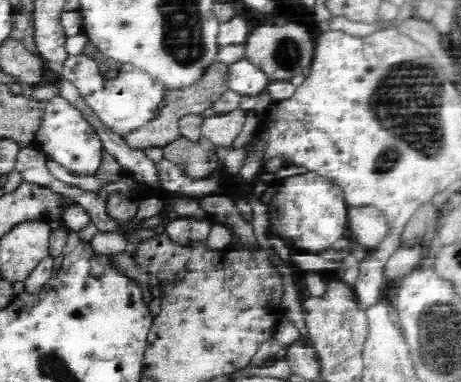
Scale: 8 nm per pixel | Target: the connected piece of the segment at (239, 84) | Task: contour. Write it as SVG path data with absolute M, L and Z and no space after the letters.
M244 58L234 62L228 70L228 88L242 96L258 96L267 89L266 73Z

